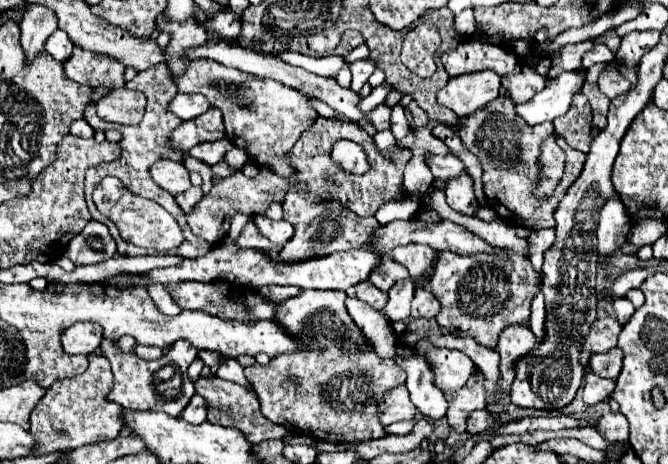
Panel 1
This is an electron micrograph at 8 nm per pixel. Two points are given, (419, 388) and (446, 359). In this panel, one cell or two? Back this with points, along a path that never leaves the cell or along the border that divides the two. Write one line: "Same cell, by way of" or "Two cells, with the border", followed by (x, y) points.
Two cells, with the border (397, 355), (403, 357), (411, 355), (425, 356), (426, 360), (429, 360), (430, 366), (434, 369), (435, 383), (445, 393)

